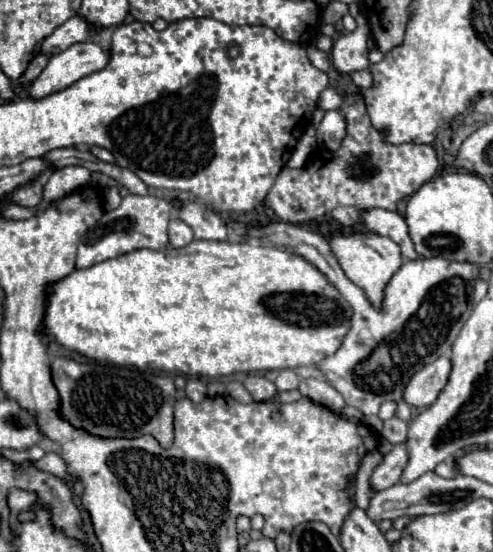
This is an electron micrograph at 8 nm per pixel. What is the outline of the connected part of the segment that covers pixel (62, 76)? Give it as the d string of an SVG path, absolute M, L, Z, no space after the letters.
M92 41L76 43L66 51L52 55L44 71L28 85L30 99L44 99L58 93L78 79L104 69L108 63L108 51Z

